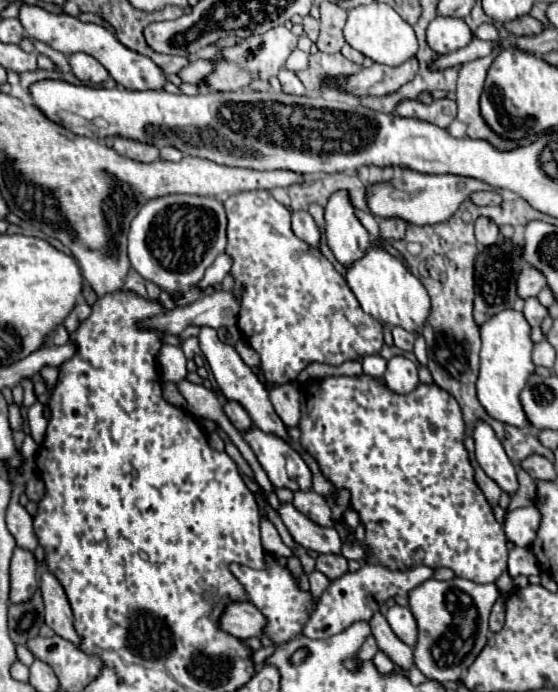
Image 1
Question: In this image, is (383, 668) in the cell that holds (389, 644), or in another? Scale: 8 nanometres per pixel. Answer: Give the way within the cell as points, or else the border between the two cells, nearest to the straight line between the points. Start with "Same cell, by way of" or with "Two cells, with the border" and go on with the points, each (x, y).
Two cells, with the border (379, 651), (382, 651), (384, 654), (386, 654), (386, 656), (388, 656), (388, 658), (390, 658), (390, 660), (394, 663), (396, 670)

